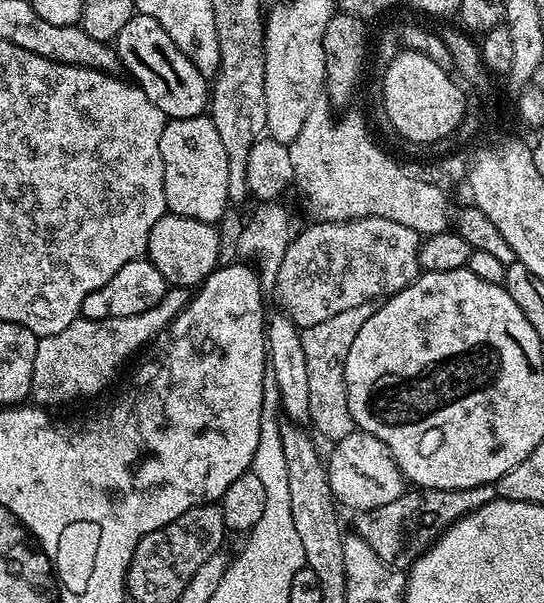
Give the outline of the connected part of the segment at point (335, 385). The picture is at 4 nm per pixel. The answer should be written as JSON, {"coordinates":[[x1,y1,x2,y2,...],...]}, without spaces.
{"coordinates":[[347,308,347,312,339,312,339,316,331,316,301,330,303,356,307,356,307,380,311,384,311,426,318,435,321,433,330,440,338,440,355,430,347,404,345,361,347,352,351,352,351,343,359,336,359,328,363,328,367,320,371,320,369,310]]}

